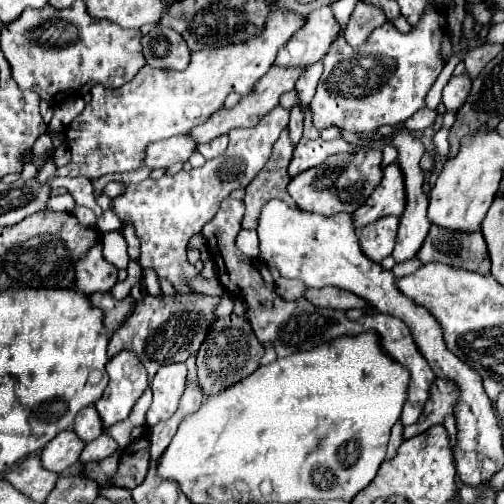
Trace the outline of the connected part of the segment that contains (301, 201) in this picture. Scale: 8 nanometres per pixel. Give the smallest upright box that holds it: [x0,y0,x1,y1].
[287,145,383,215]

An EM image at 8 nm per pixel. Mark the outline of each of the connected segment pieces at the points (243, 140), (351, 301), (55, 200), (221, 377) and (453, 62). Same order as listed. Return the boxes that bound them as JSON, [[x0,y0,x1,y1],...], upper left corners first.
[[113,107,289,293],[303,287,367,309],[45,193,75,211],[197,313,263,395],[425,49,467,109]]

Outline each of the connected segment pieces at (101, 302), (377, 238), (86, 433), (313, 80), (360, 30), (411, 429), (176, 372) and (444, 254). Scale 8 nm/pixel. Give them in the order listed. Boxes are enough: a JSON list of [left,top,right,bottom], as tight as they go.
[[89,293,133,333],[359,217,399,263],[73,405,103,443],[295,61,323,105],[345,1,387,47],[403,379,457,439],[145,363,187,427],[417,225,489,275]]

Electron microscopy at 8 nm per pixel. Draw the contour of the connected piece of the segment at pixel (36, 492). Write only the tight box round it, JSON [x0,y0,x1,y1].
[3,455,57,503]

